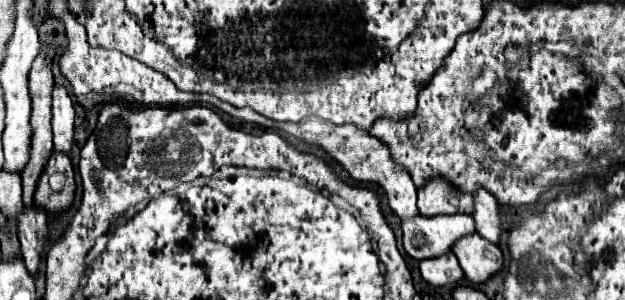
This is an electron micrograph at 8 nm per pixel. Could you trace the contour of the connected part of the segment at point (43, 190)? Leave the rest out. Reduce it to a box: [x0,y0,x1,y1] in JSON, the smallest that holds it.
[34,151,76,213]

